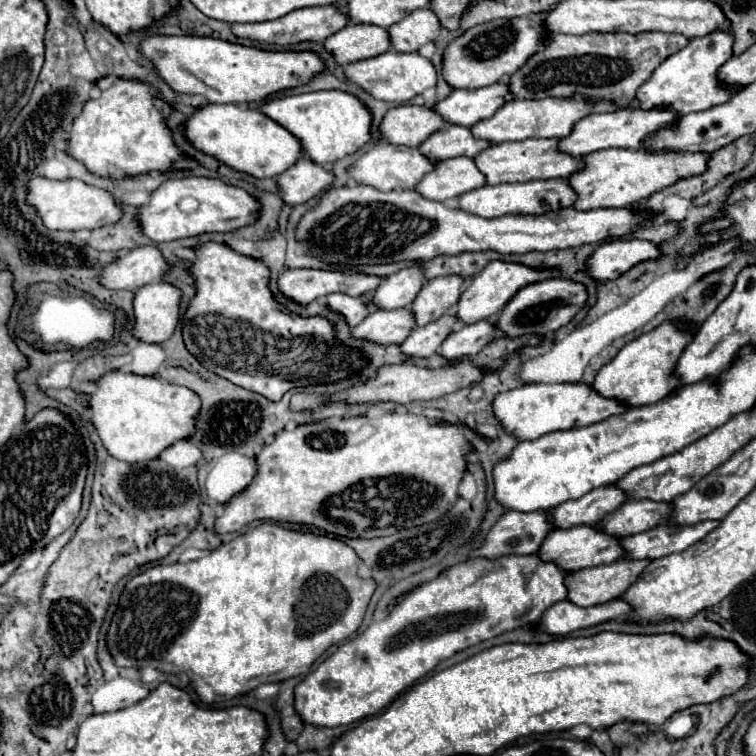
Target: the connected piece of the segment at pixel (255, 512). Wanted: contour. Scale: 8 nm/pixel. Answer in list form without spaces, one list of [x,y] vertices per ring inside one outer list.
[[[384,413],[380,417],[348,417],[348,419],[340,419],[340,417],[332,417],[332,419],[324,419],[318,423],[310,423],[310,425],[300,425],[294,431],[280,431],[276,433],[274,441],[268,443],[258,455],[256,455],[256,477],[254,481],[238,495],[234,495],[222,509],[222,513],[216,517],[214,521],[214,531],[216,533],[230,533],[230,531],[238,531],[244,525],[252,523],[252,521],[262,521],[262,519],[272,519],[278,523],[292,523],[292,525],[310,525],[310,527],[318,527],[328,535],[334,537],[342,537],[342,539],[376,539],[376,537],[386,537],[386,535],[394,535],[402,529],[410,529],[410,527],[418,527],[424,523],[432,523],[438,521],[458,499],[458,483],[462,481],[464,473],[466,473],[466,453],[472,451],[472,443],[466,441],[466,437],[462,435],[462,431],[456,425],[450,423],[434,423],[428,421],[422,415],[414,415],[414,413]]]

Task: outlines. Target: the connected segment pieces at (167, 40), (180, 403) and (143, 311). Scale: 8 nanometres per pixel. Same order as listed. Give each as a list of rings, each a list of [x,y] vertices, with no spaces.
[[[148,35],[140,41],[140,55],[178,93],[204,95],[208,103],[260,103],[282,89],[308,83],[324,71],[324,63],[310,51],[260,51],[212,37]]]
[[[110,371],[96,381],[96,391],[90,395],[88,407],[92,411],[90,421],[106,451],[120,461],[140,463],[156,459],[174,441],[192,435],[200,399],[196,399],[192,389],[166,383],[164,379]]]
[[[164,281],[148,283],[134,293],[132,335],[142,343],[164,343],[180,315],[180,291]]]

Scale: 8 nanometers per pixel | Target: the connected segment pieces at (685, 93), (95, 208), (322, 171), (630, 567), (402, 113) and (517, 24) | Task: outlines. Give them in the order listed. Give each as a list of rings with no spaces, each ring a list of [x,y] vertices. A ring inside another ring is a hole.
[[[714,31],[704,37],[692,39],[682,51],[664,59],[652,73],[652,77],[638,89],[636,99],[640,109],[670,109],[678,115],[688,115],[692,111],[704,111],[716,103],[724,103],[728,95],[736,91],[720,91],[716,87],[716,71],[732,57],[732,35],[726,31]]]
[[[32,177],[26,183],[26,205],[34,207],[50,231],[78,231],[78,229],[96,229],[104,227],[108,223],[116,223],[122,217],[120,205],[116,203],[114,195],[86,185],[80,179],[64,179],[64,181],[52,181],[46,177]]]
[[[300,157],[292,167],[276,177],[280,197],[286,205],[302,205],[318,197],[334,181],[334,175],[326,167],[316,167],[310,159]]]
[[[618,559],[610,565],[588,567],[584,571],[568,573],[564,585],[568,589],[568,601],[578,607],[592,607],[622,595],[644,571],[650,561]]]
[[[400,105],[388,109],[378,131],[392,145],[418,147],[428,135],[444,129],[446,123],[430,107]]]
[[[538,17],[494,19],[476,25],[452,39],[442,55],[442,77],[452,89],[480,89],[502,81],[512,71],[520,69],[536,51],[540,51],[540,37],[546,35]]]

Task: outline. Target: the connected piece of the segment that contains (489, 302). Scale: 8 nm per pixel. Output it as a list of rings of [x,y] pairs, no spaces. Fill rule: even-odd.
[[[492,261],[482,269],[482,273],[476,273],[474,279],[470,281],[470,285],[462,291],[462,295],[458,299],[456,317],[466,325],[478,323],[482,319],[492,319],[492,315],[498,315],[500,307],[504,307],[504,303],[508,303],[508,299],[512,299],[512,295],[516,295],[516,291],[520,291],[520,287],[526,287],[528,283],[536,283],[536,281],[548,279],[548,277],[556,277],[556,275],[544,275],[544,271],[528,271],[528,267],[520,267],[516,263]]]

